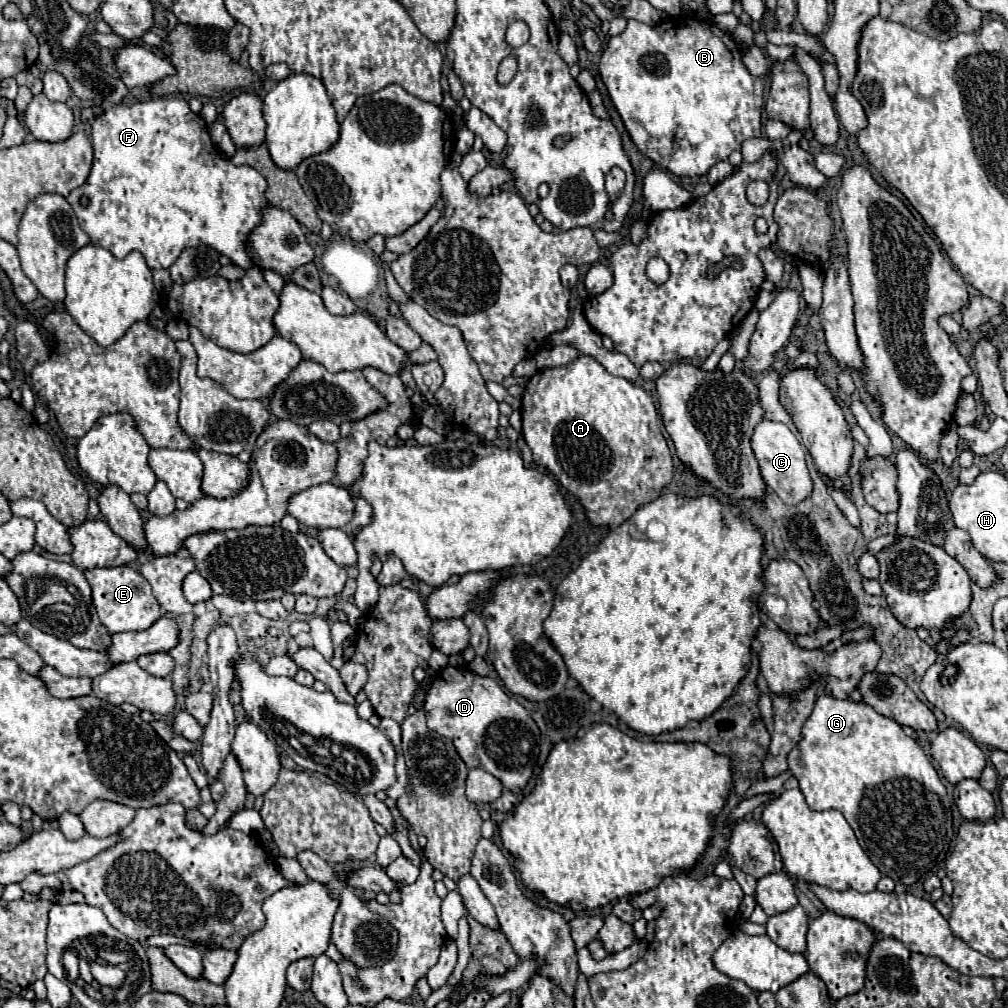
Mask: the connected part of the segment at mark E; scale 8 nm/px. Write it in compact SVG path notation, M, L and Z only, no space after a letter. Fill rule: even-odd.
M131 566L91 568L91 570L85 570L85 578L91 584L93 604L99 614L99 620L105 624L109 634L129 632L129 630L147 630L161 616L161 606L151 592L151 584Z

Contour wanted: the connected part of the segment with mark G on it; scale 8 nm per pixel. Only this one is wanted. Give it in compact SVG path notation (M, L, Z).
M821 694L815 702L813 714L803 726L799 744L789 752L787 764L791 774L799 780L799 788L809 808L817 812L829 808L839 810L853 828L861 848L883 876L911 886L945 860L953 838L947 790L923 748L909 738L893 718L877 714L865 702L853 702L849 698L839 700L831 694Z

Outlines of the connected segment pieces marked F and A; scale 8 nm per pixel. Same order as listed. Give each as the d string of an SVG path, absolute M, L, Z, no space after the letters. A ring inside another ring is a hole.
M159 96L113 106L103 116L91 120L91 142L95 150L91 174L83 186L67 196L67 202L93 246L107 248L117 258L139 250L153 270L169 268L185 248L203 244L225 254L241 270L253 268L247 252L247 236L263 224L263 208L269 206L265 198L267 180L255 168L235 166L227 160L211 142L205 120L191 112L183 96ZM83 196L89 200L87 206L81 204Z
M579 356L577 360L565 364L565 366L555 366L555 368L543 368L539 370L535 376L529 378L527 386L525 386L525 394L521 398L521 418L523 418L523 436L525 436L525 442L527 446L531 448L533 452L533 460L537 466L543 466L545 470L549 470L559 482L561 486L565 486L573 496L579 498L579 502L585 506L587 510L587 518L591 524L595 526L619 526L623 524L627 518L631 518L635 514L635 510L643 504L649 504L653 500L657 500L661 494L663 494L663 488L671 482L673 478L673 462L671 462L671 452L667 448L667 440L665 436L661 434L661 420L659 420L659 414L655 410L655 404L653 404L653 398L637 384L625 380L625 378L619 378L619 376L613 376L609 374L595 358L591 356Z

